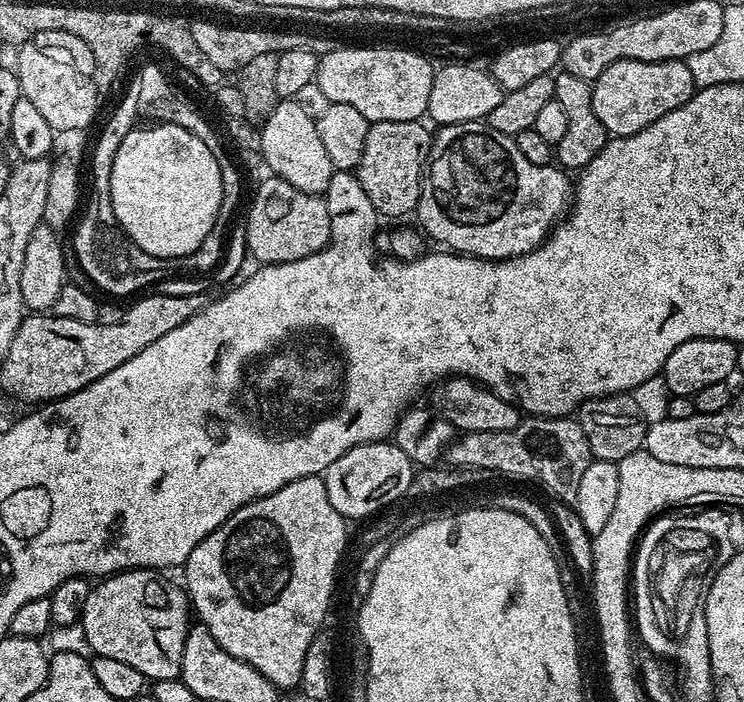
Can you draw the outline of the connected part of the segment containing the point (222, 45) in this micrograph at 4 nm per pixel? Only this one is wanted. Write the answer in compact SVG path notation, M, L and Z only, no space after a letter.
M198 20L189 23L191 36L198 45L198 50L209 59L220 72L231 74L240 71L242 66L246 66L251 59L258 58L259 55L274 53L276 55L286 50L303 50L314 53L317 56L330 53L344 46L342 40L328 40L314 34L308 34L306 30L254 30L252 28L234 28L232 26L220 26L212 22Z

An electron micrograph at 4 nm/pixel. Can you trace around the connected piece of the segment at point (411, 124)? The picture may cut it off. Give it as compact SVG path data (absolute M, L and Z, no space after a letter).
M420 120L369 123L366 146L362 146L362 158L354 169L354 175L358 178L358 182L362 182L362 190L366 190L366 198L370 198L374 210L381 217L404 216L407 212L408 215L415 213L416 203L420 198L420 179L426 174L424 159L427 158L428 152L430 156L434 148L434 136L431 131L428 133L427 127L429 128L429 125Z

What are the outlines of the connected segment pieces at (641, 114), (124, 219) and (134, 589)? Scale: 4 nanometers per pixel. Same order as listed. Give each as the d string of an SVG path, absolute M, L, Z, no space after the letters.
M619 60L606 66L598 79L591 81L591 85L594 114L598 114L598 122L606 126L612 138L646 130L650 122L658 122L658 118L662 118L662 114L670 114L670 110L678 110L678 106L682 106L698 91L694 74L690 74L690 66L682 60Z
M153 123L151 126L133 127L132 131L126 134L126 138L122 138L122 142L118 146L118 154L114 154L114 166L110 170L110 202L114 206L114 214L126 235L142 250L146 250L155 256L161 258L186 258L194 250L198 250L198 246L202 246L206 234L210 234L214 222L221 215L220 207L222 206L223 197L222 170L219 169L218 158L211 152L210 146L206 146L206 142L202 142L202 138L190 134L190 130L186 130L182 126Z
M130 568L103 577L92 584L78 621L84 627L86 642L95 655L115 658L118 662L126 662L126 666L134 666L134 670L138 670L138 674L142 674L148 682L175 680L179 677L182 650L186 646L186 634L190 627L190 601L187 591L179 583L167 584L160 576L163 575L157 574L151 568Z

